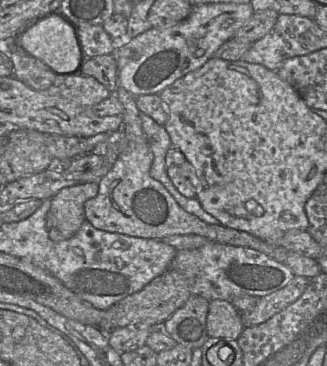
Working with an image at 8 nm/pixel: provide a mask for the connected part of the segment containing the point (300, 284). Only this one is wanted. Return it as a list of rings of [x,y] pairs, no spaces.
[[[294,276],[282,289],[271,294],[259,297],[253,310],[241,313],[242,322],[246,327],[259,325],[275,314],[281,312],[297,301],[310,283],[310,279],[303,276]]]

